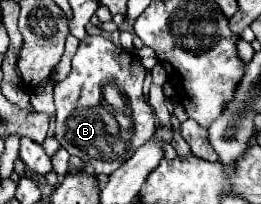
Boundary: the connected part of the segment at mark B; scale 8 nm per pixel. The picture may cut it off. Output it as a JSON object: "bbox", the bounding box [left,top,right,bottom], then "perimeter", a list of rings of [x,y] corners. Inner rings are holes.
{"bbox":[55,36,155,174],"perimeter":[[[85,36],[75,52],[71,74],[55,84],[55,138],[69,154],[79,156],[87,166],[91,164],[97,174],[115,172],[155,130],[153,108],[143,96],[147,70],[141,66],[141,74],[137,74],[133,70],[137,64],[135,56],[117,48],[109,38]],[[107,82],[117,84],[123,96],[123,110],[113,108],[105,100],[103,86]]]}

